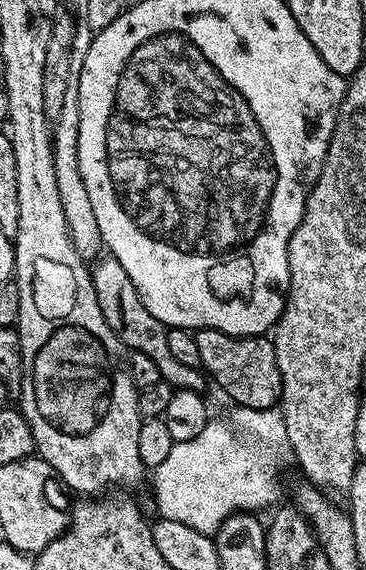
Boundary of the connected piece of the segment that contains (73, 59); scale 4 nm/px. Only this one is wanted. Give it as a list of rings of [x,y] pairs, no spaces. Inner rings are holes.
[[[76,20],[74,42],[70,50],[70,75],[66,99],[62,105],[62,114],[51,127],[52,153],[54,154],[54,179],[58,181],[58,199],[62,202],[62,214],[66,214],[66,230],[70,230],[70,238],[74,242],[74,250],[78,250],[85,262],[92,262],[101,255],[102,241],[98,230],[98,218],[94,215],[94,206],[90,202],[90,193],[86,191],[86,182],[82,182],[82,170],[78,166],[78,82],[80,67],[86,62],[86,54],[92,45],[94,30],[88,21]]]

